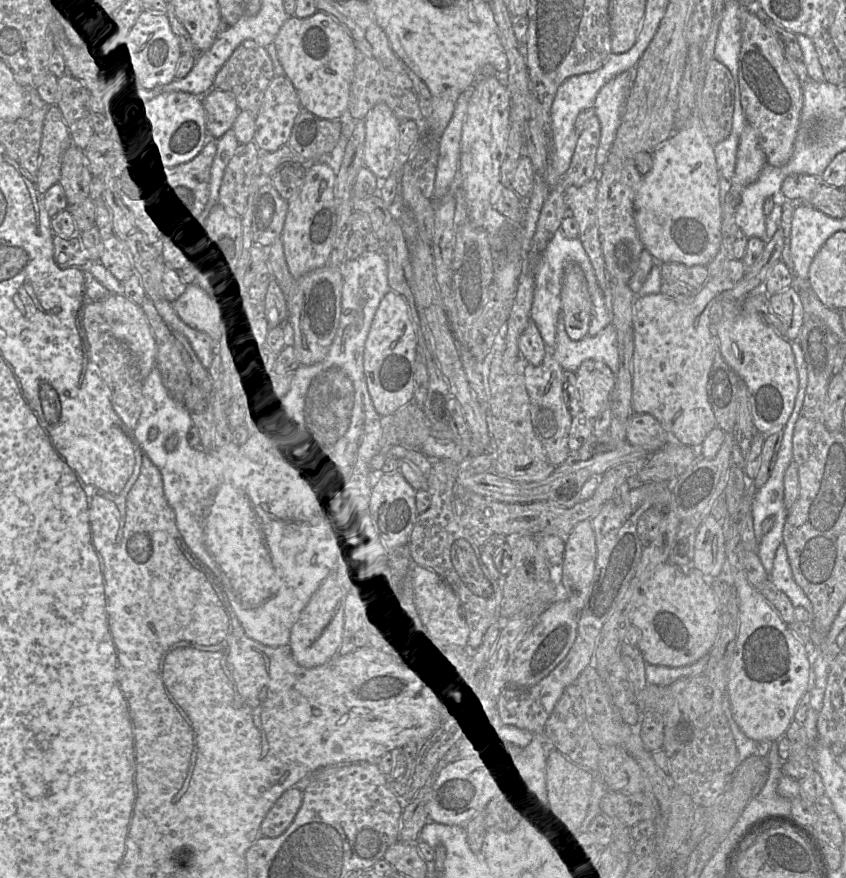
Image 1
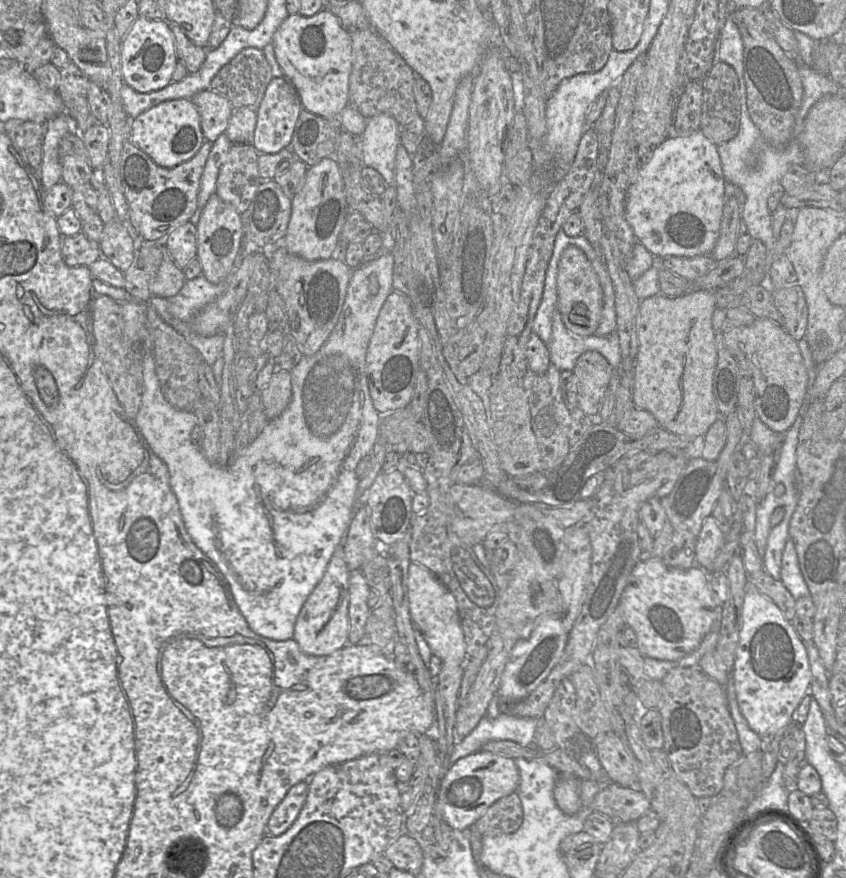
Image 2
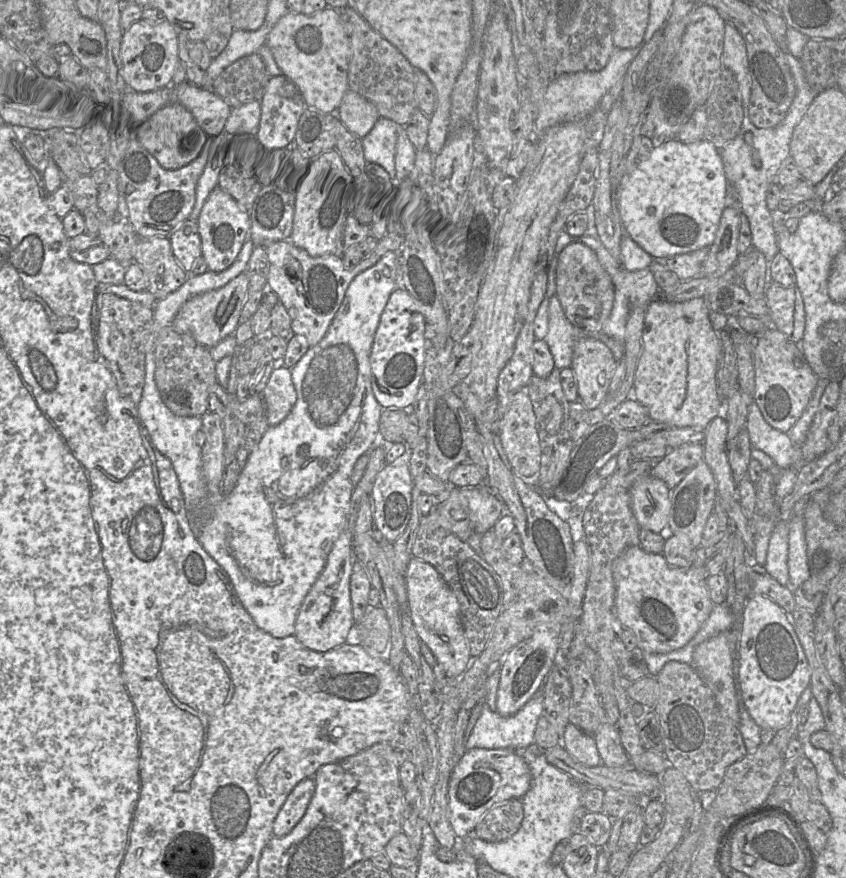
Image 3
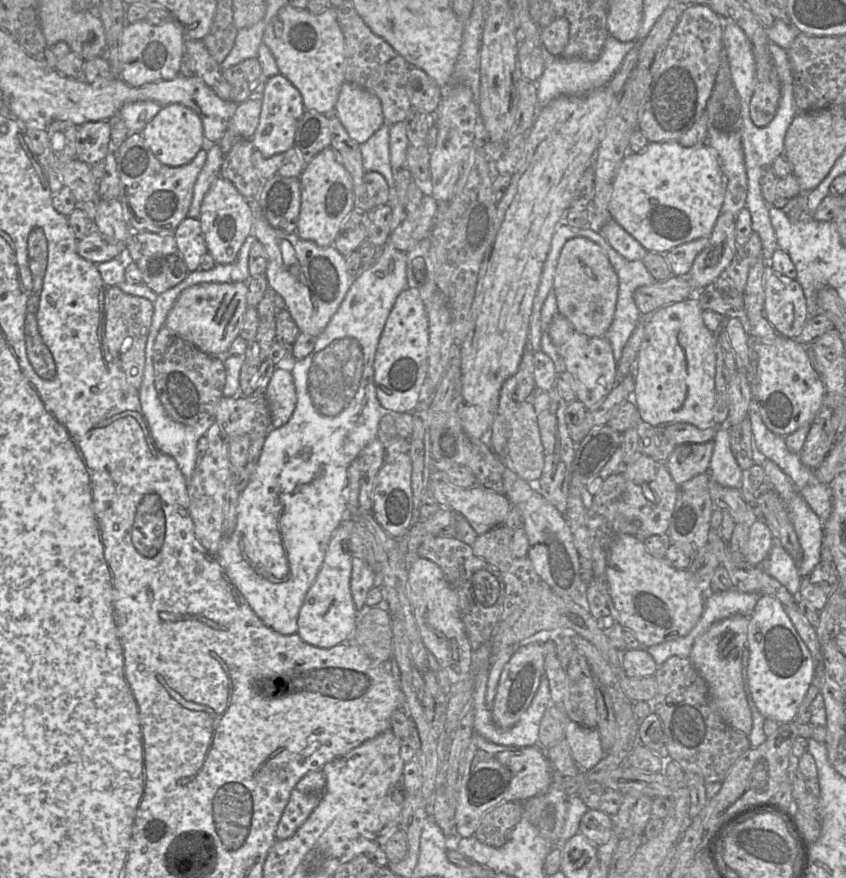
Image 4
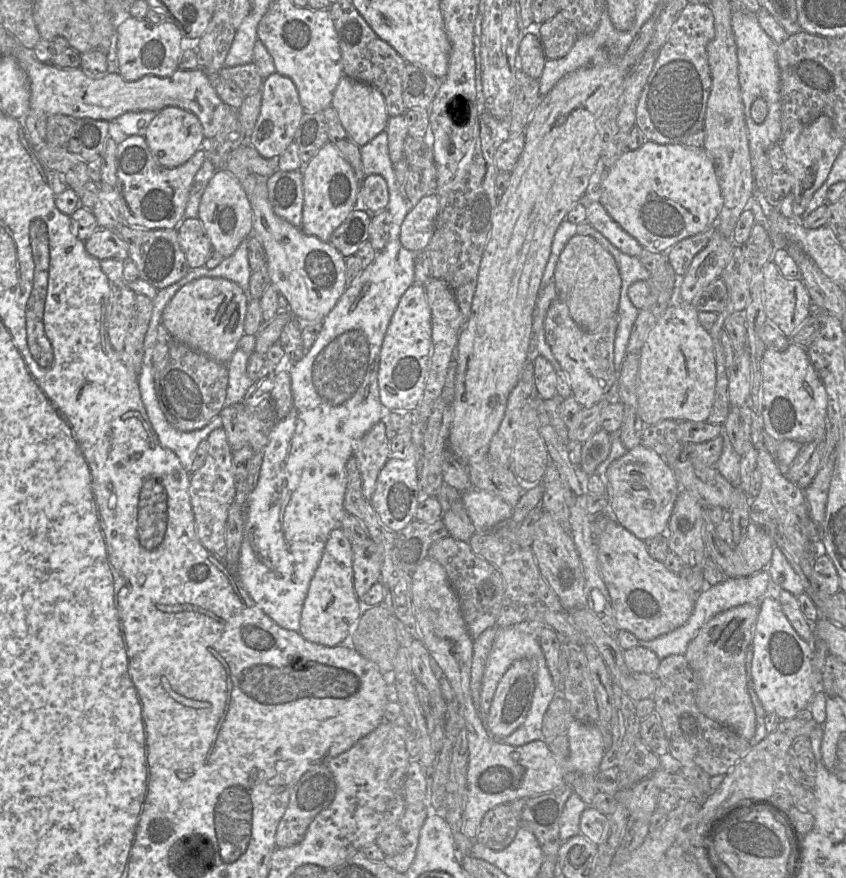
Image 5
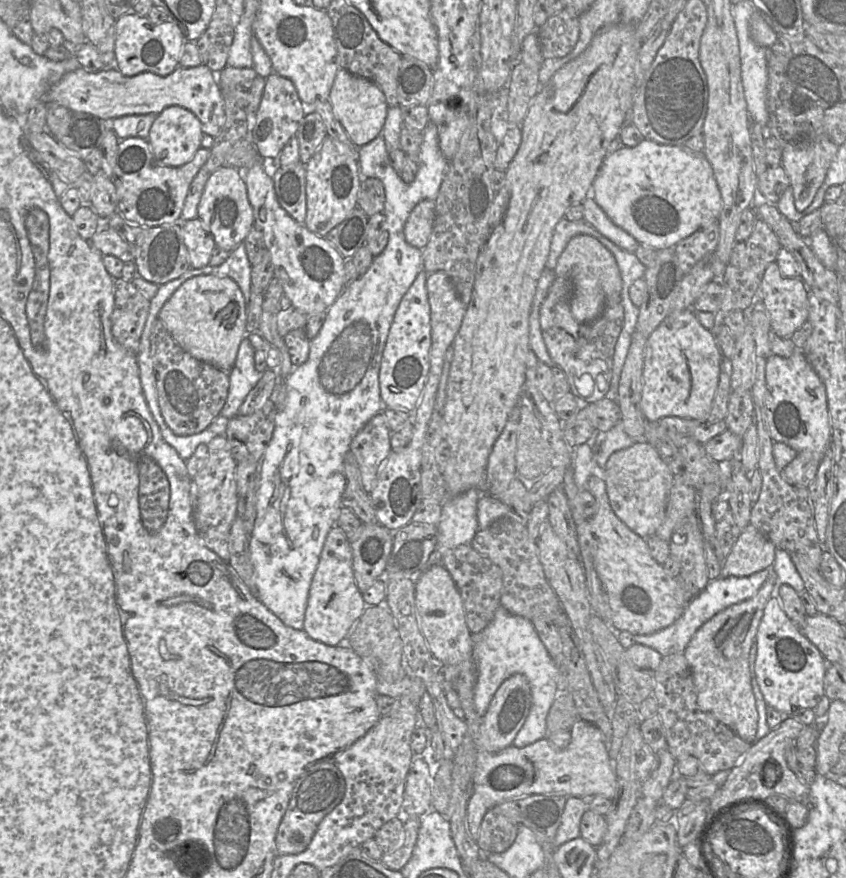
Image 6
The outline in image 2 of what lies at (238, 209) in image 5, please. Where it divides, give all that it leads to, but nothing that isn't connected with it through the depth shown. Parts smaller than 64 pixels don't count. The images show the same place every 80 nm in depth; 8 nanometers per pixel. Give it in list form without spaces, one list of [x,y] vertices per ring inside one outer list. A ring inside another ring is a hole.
[[[214,192],[203,207],[196,228],[196,257],[201,263],[202,275],[210,283],[218,284],[230,276],[236,255],[241,246],[243,234],[241,214],[239,214],[231,204],[220,199]]]

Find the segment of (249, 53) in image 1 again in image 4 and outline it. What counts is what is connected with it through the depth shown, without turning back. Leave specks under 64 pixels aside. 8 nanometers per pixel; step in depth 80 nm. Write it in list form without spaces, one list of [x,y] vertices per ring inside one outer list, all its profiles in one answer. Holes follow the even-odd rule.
[[[257,57],[221,70],[221,74],[231,86],[230,104],[239,104],[250,98],[262,98],[268,78]]]

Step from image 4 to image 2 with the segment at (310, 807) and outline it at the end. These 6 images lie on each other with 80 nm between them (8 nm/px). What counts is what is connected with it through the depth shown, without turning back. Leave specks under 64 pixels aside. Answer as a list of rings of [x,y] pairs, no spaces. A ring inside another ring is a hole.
[[[307,782],[297,783],[290,788],[269,817],[266,827],[268,836],[280,836],[294,824],[304,806],[308,791]]]

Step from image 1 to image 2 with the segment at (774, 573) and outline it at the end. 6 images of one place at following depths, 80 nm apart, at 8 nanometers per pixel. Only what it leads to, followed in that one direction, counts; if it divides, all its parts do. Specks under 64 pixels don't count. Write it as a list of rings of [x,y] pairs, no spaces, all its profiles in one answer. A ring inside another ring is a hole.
[[[789,539],[782,554],[780,581],[792,594],[795,600],[810,596],[809,589],[799,567],[794,542]]]

